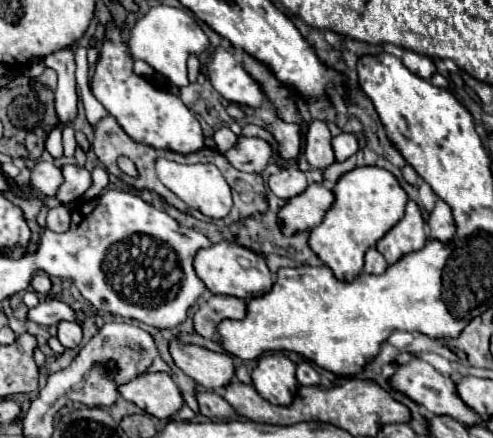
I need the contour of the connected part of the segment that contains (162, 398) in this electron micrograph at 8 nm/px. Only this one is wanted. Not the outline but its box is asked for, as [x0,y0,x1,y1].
[119,373,183,419]

